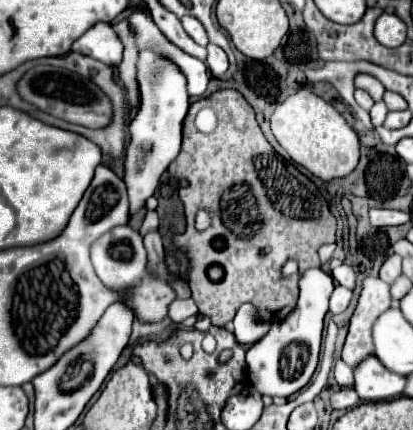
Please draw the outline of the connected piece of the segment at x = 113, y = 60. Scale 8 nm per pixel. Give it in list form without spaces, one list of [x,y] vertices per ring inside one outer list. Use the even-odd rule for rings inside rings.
[[[104,22],[94,24],[80,40],[72,44],[72,50],[98,58],[110,66],[118,66],[122,60],[122,42],[112,26]]]

